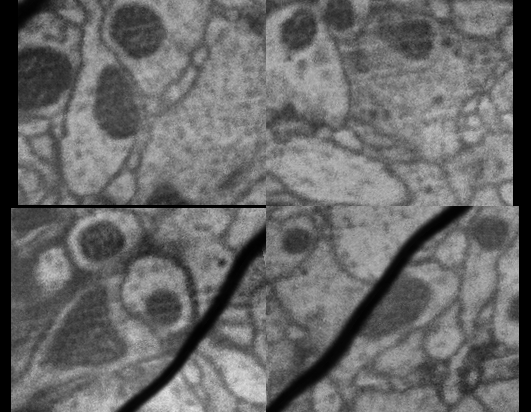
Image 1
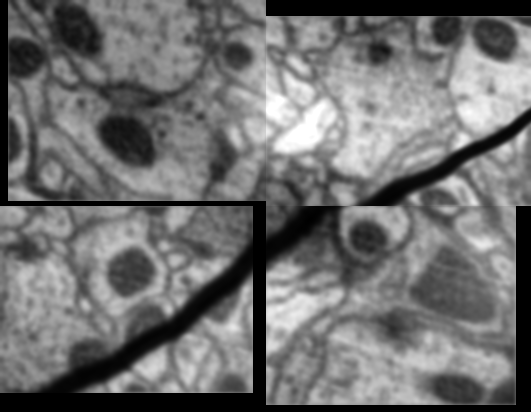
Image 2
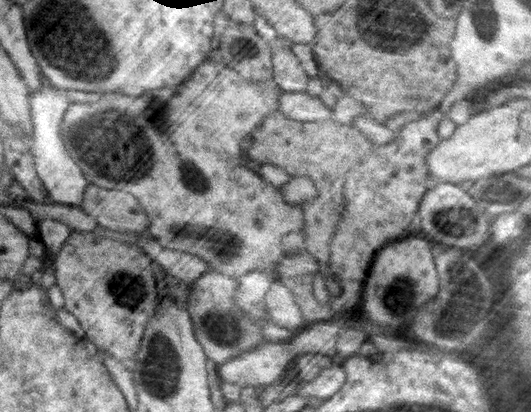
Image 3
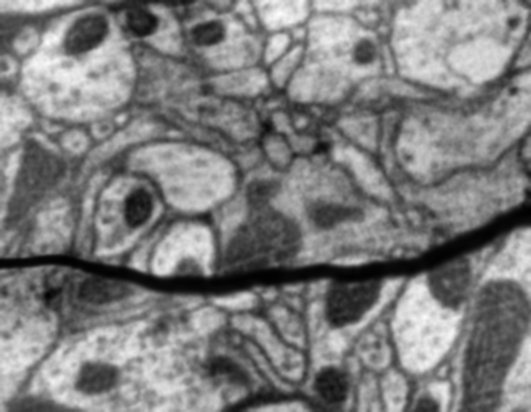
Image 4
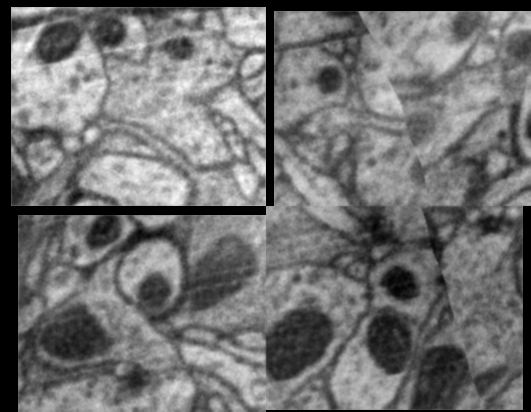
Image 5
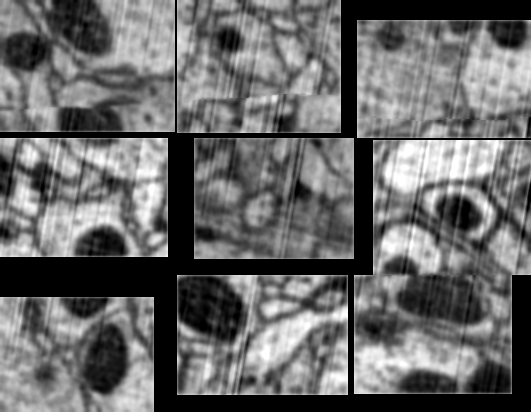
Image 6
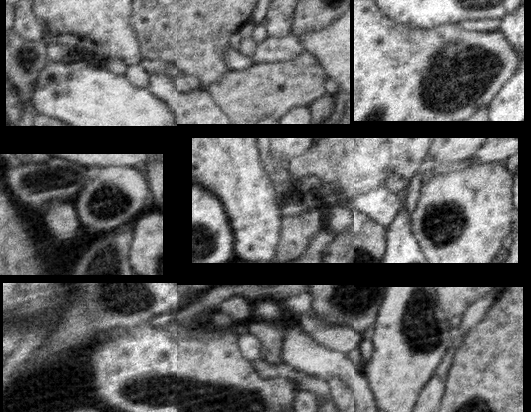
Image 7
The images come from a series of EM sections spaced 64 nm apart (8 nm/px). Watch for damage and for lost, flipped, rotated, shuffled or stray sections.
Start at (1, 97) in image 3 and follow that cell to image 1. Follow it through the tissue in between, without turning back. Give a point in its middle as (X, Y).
(499, 221)

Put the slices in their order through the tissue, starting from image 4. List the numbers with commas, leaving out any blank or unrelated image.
4, 5, 2, 6, 1, 7, 3

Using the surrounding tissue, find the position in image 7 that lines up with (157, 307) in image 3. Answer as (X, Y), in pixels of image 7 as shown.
(415, 244)

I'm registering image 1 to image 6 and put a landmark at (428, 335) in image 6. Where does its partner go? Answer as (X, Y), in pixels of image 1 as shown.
(94, 385)

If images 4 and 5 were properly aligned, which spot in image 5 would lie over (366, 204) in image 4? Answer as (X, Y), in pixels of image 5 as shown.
(311, 219)

